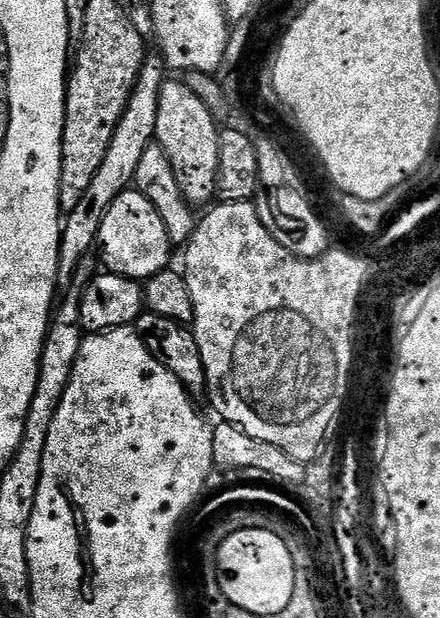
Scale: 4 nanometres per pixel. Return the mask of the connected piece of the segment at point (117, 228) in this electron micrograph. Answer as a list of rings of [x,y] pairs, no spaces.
[[[129,190],[114,198],[114,206],[106,210],[106,218],[102,218],[102,230],[98,237],[98,252],[104,255],[104,268],[109,272],[125,276],[131,280],[147,282],[154,274],[158,274],[163,268],[169,267],[174,245],[166,234],[166,226],[162,218],[158,218],[158,210],[150,206],[150,198],[146,198],[140,192]]]

